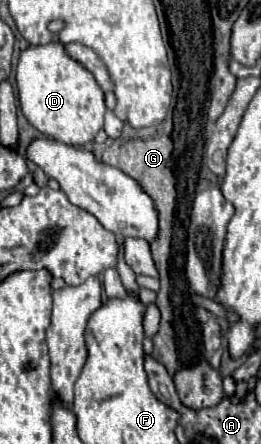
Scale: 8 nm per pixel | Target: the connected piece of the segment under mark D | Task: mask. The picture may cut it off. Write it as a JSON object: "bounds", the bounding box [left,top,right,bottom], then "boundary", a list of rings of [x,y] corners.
{"bounds":[17,40,107,146],"boundary":[[[59,40],[29,46],[21,52],[17,66],[17,90],[25,118],[39,132],[55,138],[57,142],[75,146],[87,144],[103,128],[103,114],[107,110],[103,90],[95,82],[95,76],[89,70],[83,70]]]}

